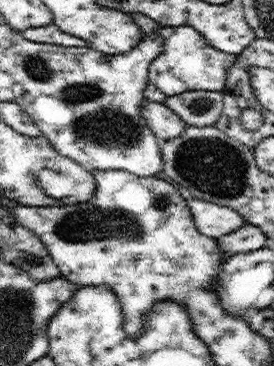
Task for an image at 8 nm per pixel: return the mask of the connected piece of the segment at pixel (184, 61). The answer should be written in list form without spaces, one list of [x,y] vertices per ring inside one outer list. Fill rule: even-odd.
[[[187,25],[164,27],[165,42],[161,54],[149,65],[149,83],[157,86],[167,97],[188,90],[222,91],[231,65],[237,55],[227,54],[213,48],[198,30]]]

